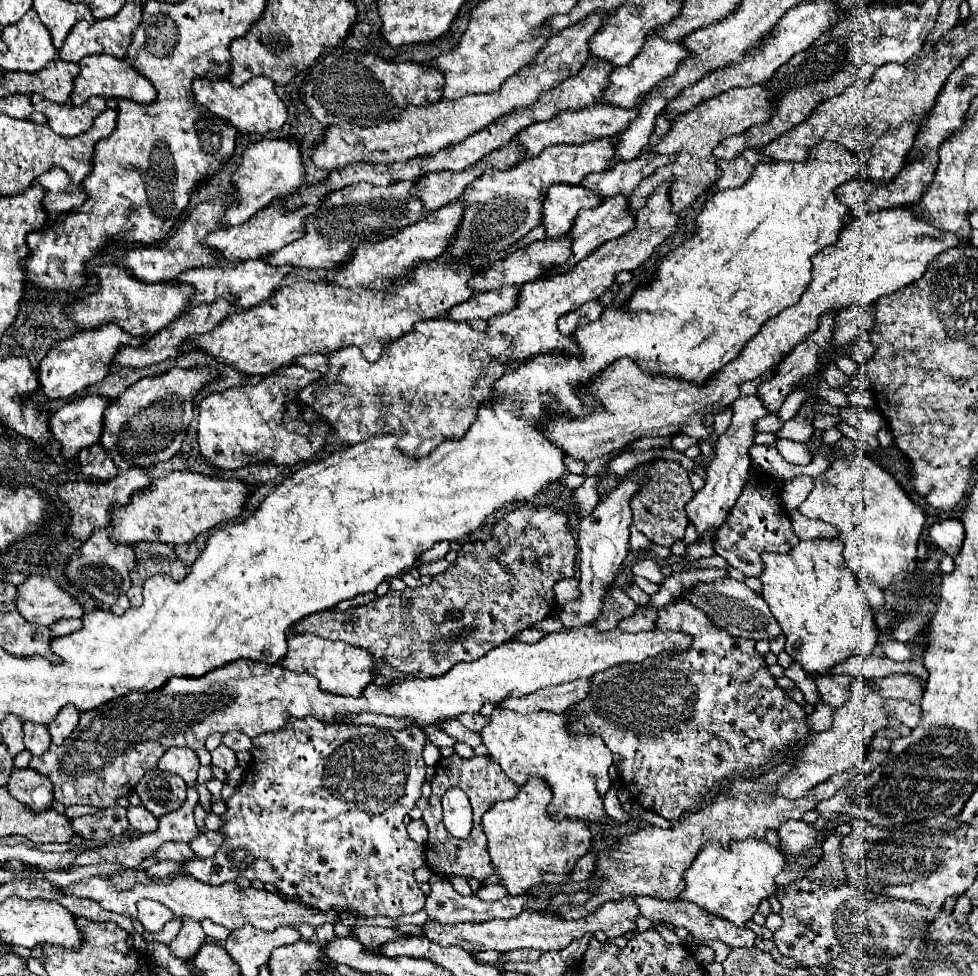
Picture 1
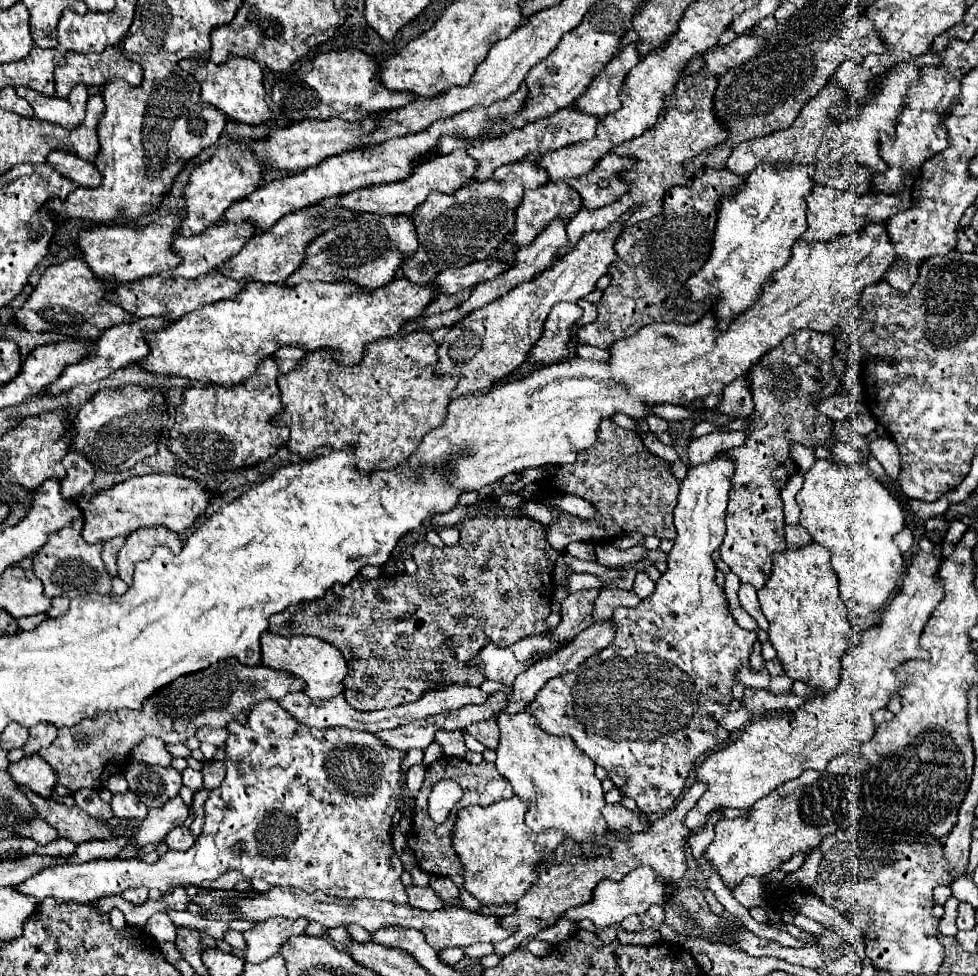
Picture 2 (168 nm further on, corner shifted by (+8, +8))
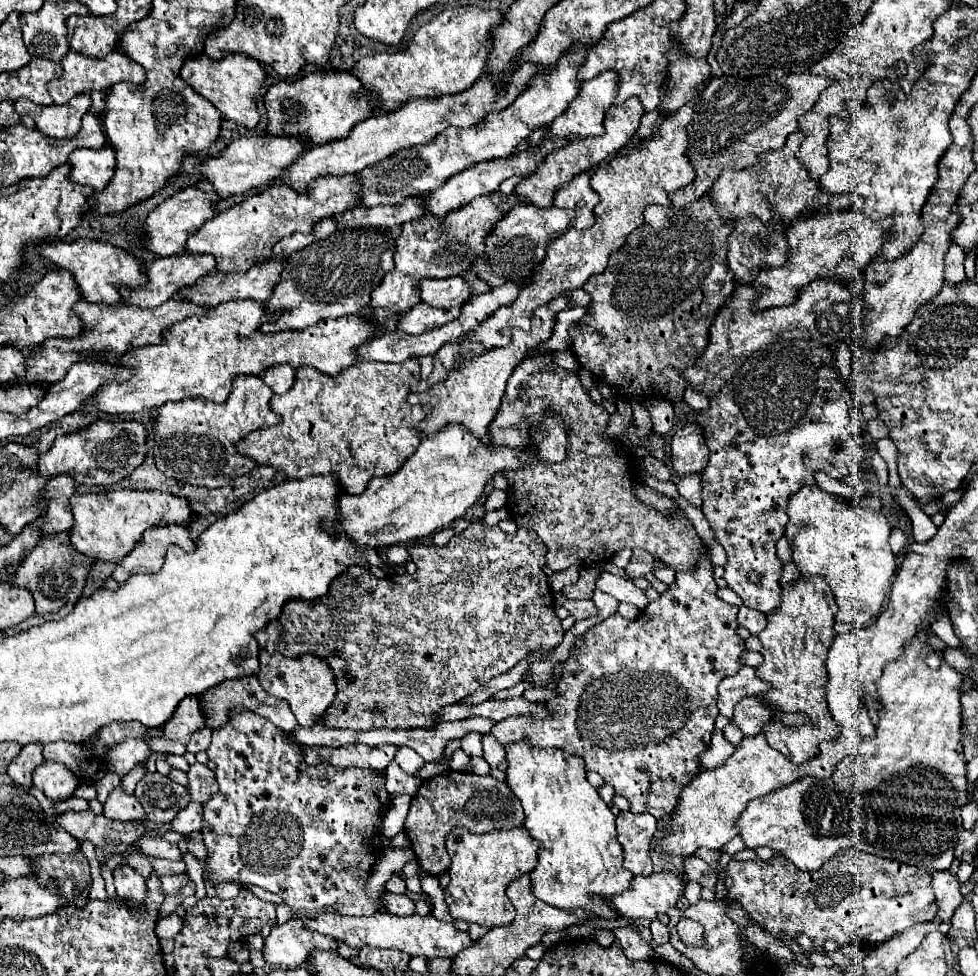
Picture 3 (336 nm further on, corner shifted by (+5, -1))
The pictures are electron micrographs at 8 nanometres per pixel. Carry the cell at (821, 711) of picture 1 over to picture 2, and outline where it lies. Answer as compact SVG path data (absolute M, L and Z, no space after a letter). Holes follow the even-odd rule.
M737 710L737 712L729 712L727 716L725 716L725 722L721 722L721 726L723 728L727 728L729 732L733 732L733 730L739 730L739 728L743 728L747 722L751 722L755 716L753 714L749 714L749 710Z

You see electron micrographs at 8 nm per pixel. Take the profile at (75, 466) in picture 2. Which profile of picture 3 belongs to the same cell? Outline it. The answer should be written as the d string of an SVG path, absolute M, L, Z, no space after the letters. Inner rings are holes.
M56 475L44 485L42 497L48 499L48 503L44 507L46 521L40 525L42 535L68 531L72 527L72 509L68 497L74 493L74 487L76 483L72 481L72 477L66 475Z

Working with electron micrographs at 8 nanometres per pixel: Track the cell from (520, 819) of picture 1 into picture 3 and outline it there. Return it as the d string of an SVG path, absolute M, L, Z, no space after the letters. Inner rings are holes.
M456 827L446 837L446 849L450 855L450 885L444 889L444 901L450 915L454 919L486 927L502 927L512 923L516 911L506 897L506 887L522 873L530 873L536 867L538 841L532 841L528 831L522 827L510 831L492 831L486 835L474 835L464 827Z

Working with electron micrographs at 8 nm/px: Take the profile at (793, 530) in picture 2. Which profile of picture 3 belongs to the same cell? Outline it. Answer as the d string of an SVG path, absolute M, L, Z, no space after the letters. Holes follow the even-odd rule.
M788 563L788 565L784 567L784 571L782 571L782 579L780 579L780 583L782 583L782 589L790 587L790 583L794 583L798 577L800 577L800 571L798 571L798 567L796 567L794 563Z

